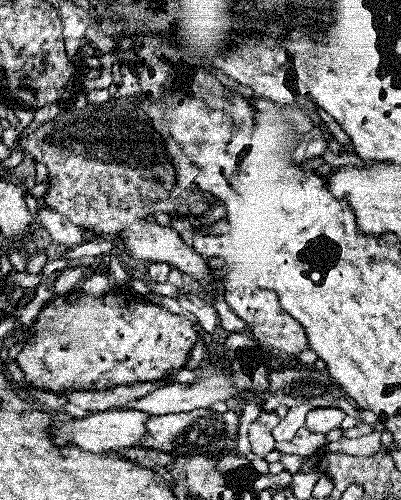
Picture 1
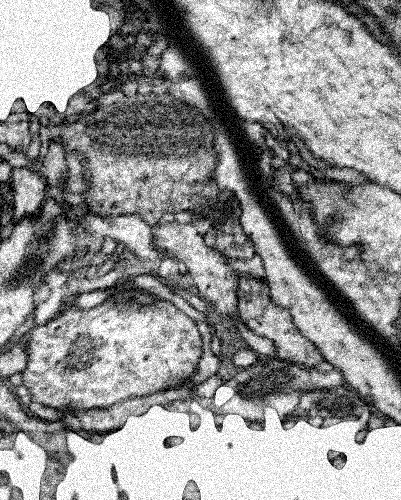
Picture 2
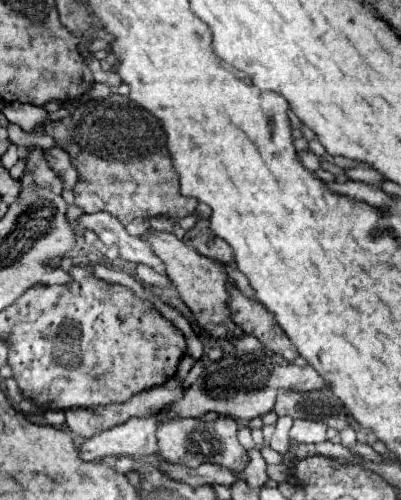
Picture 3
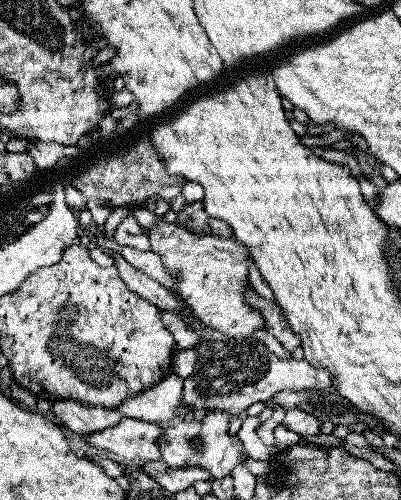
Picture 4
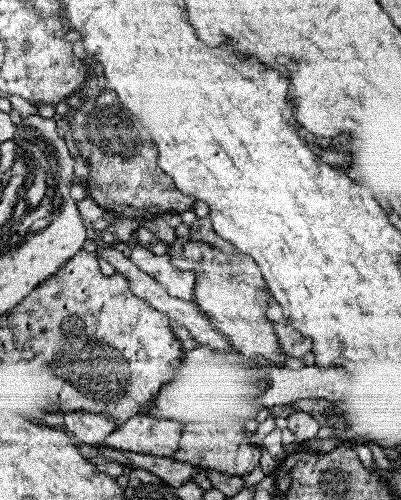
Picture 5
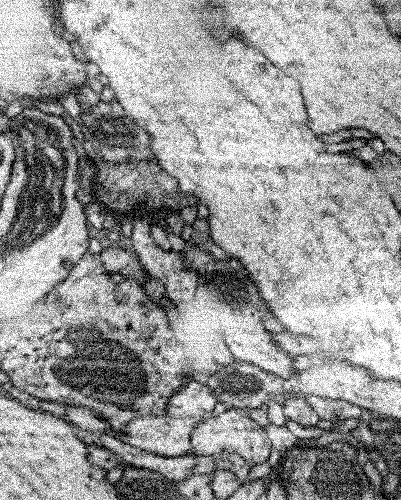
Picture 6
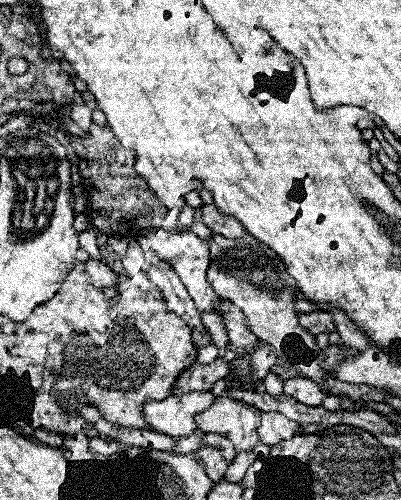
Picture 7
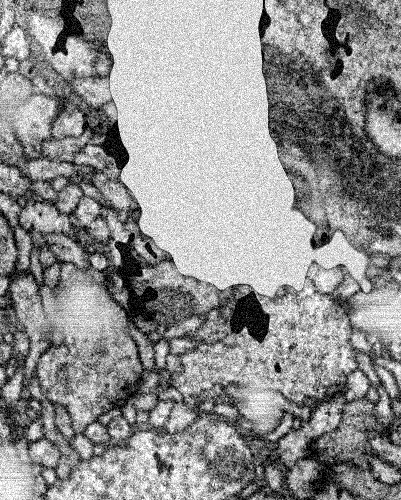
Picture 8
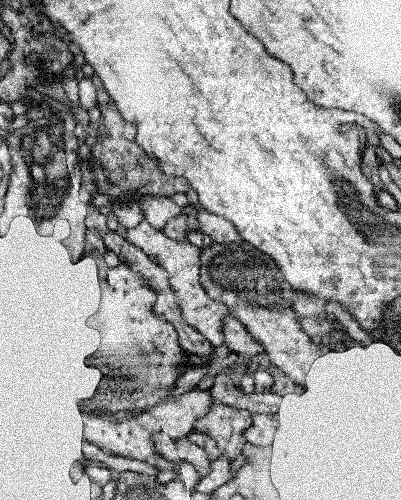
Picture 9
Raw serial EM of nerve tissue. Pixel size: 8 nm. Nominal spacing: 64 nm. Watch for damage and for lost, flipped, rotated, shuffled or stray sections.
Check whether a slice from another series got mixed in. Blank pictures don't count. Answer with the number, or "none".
8

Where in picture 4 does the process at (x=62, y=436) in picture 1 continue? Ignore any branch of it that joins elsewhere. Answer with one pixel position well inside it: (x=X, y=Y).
(x=136, y=441)

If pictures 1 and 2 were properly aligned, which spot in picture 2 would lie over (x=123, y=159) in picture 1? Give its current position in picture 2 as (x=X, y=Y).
(x=171, y=149)

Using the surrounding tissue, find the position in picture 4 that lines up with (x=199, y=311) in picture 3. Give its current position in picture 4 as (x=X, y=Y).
(x=190, y=298)

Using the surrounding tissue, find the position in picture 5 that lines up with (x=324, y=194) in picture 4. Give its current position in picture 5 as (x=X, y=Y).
(x=344, y=221)

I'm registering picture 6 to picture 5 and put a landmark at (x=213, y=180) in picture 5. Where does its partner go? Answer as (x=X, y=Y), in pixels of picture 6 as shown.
(x=217, y=182)

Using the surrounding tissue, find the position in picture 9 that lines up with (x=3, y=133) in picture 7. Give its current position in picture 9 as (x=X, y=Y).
(x=14, y=128)

